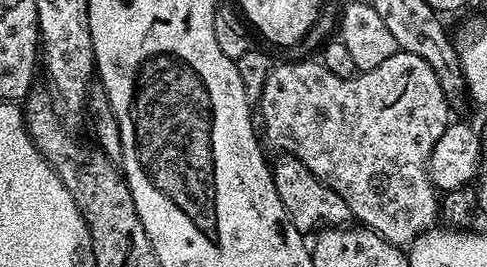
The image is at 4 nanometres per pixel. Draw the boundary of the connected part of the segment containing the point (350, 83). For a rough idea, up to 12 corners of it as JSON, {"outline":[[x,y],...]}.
{"outline":[[426,59],[323,88],[274,65],[265,138],[393,246],[439,218]]}

